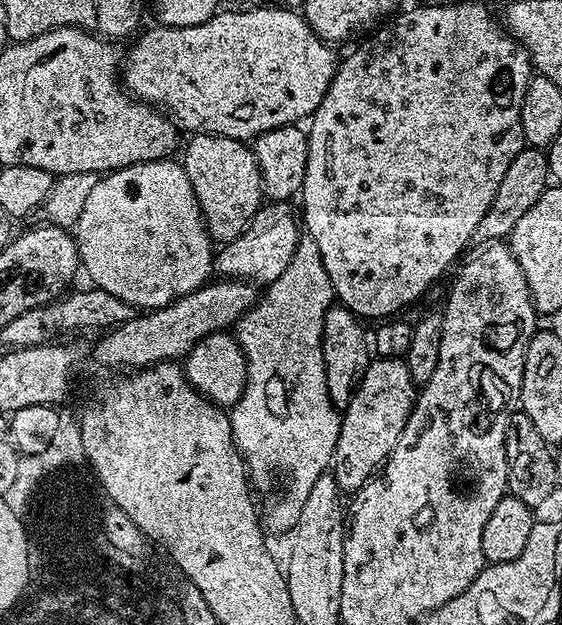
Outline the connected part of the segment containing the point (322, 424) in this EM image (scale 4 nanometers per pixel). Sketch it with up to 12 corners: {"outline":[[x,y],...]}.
{"outline":[[318,242],[234,325],[232,438],[269,533],[291,533],[336,454]]}

